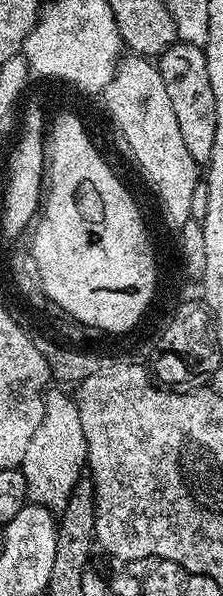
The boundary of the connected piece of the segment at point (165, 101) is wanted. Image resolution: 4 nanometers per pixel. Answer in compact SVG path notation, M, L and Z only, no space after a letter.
M126 54L118 62L112 81L105 86L103 98L114 125L121 127L121 135L142 177L149 182L154 197L161 202L161 215L166 225L180 229L192 220L191 197L199 180L199 164L191 153L187 153L187 145L183 145L171 96L167 94L167 85L163 85L156 62L144 55Z

